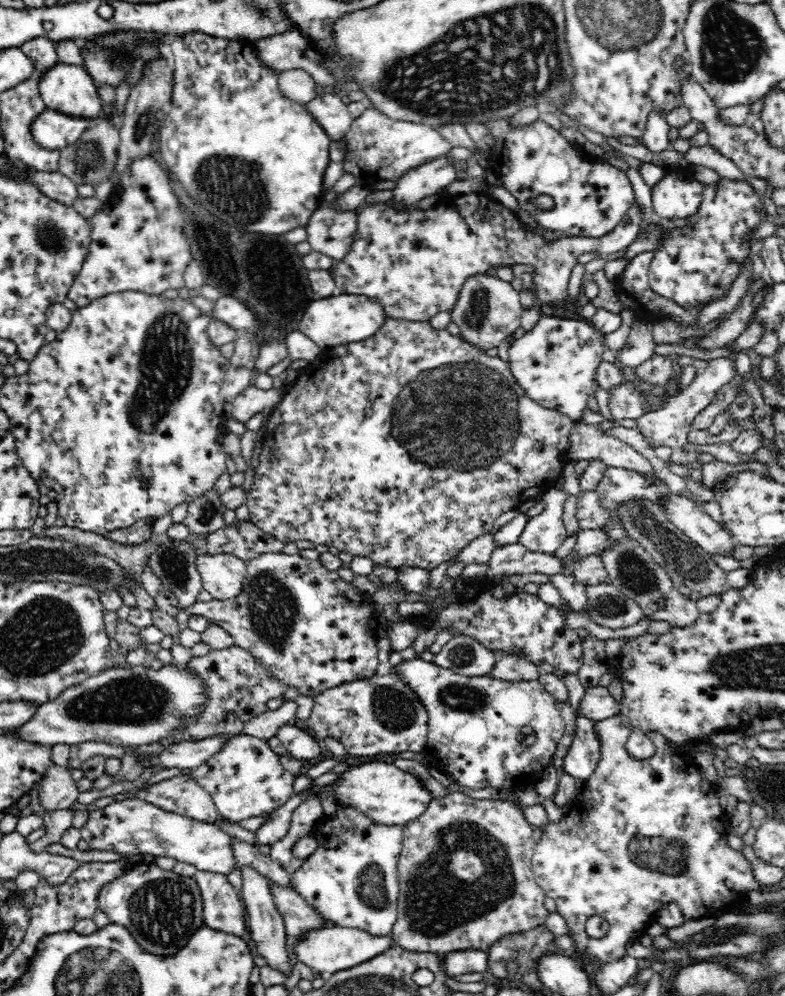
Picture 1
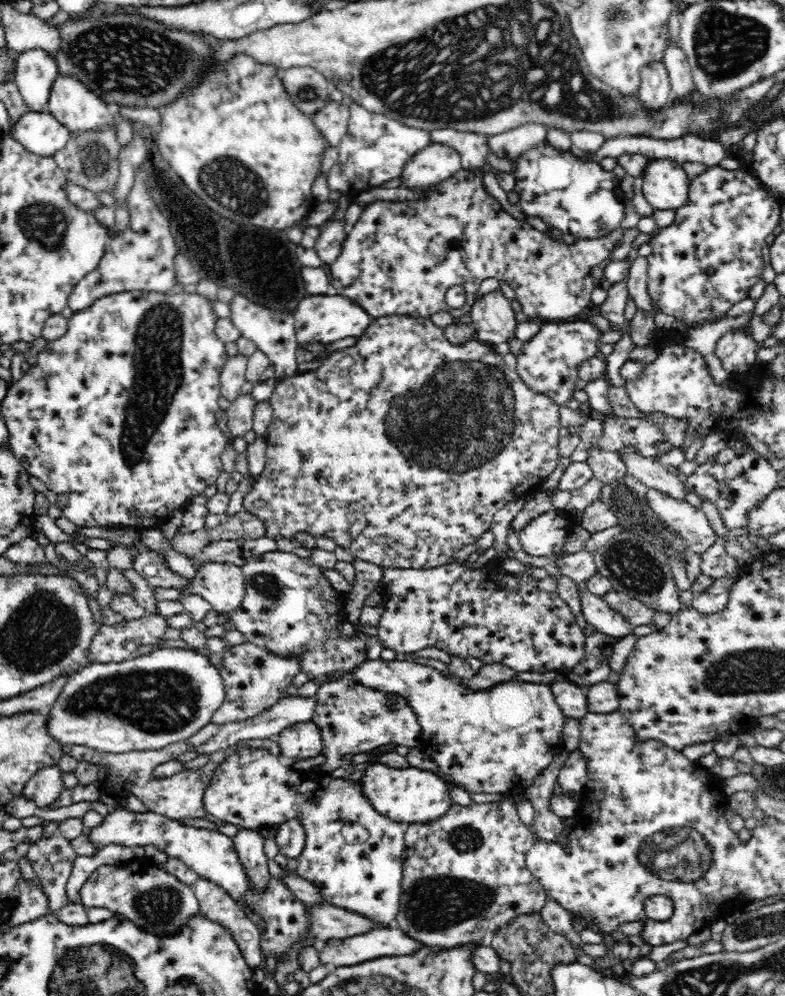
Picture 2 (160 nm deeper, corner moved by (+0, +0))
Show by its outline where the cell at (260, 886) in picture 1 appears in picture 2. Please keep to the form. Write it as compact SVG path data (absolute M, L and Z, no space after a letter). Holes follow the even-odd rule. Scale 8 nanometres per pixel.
M240 828L232 840L251 884L255 888L266 888L266 884L270 880L270 872L268 871L268 863L266 863L268 858L262 849L264 836L261 836L259 831Z

